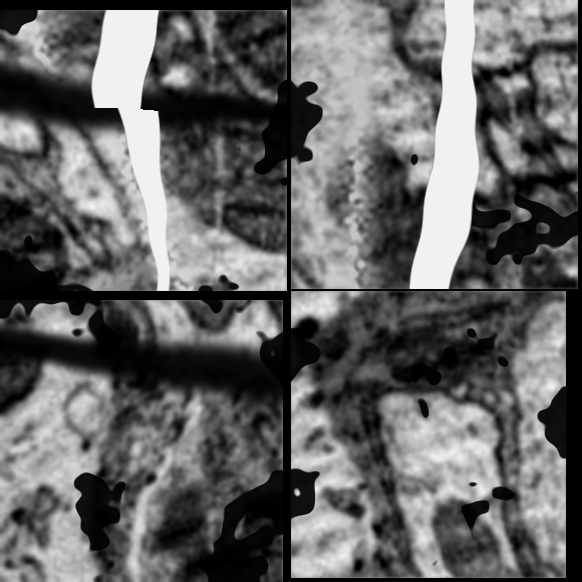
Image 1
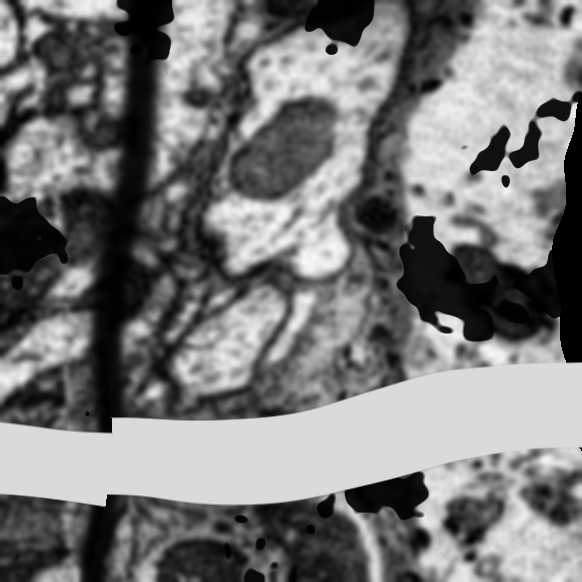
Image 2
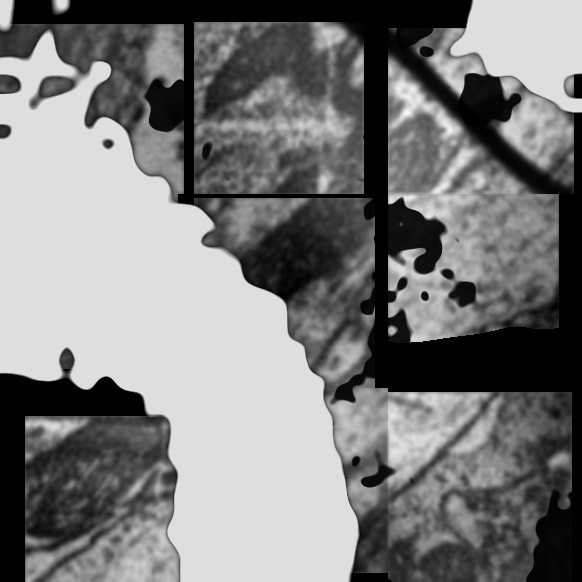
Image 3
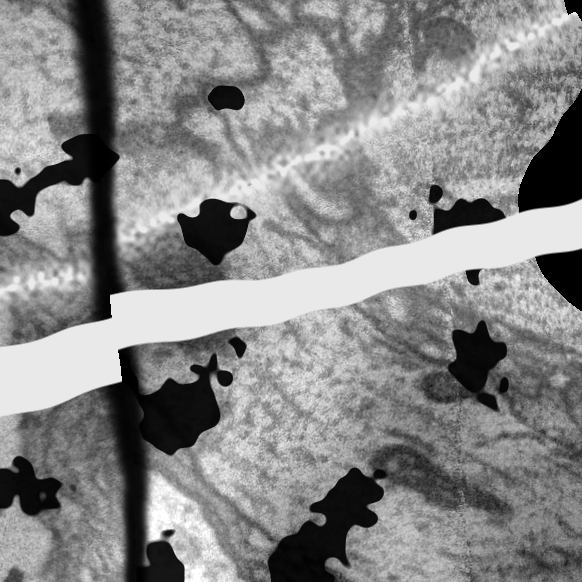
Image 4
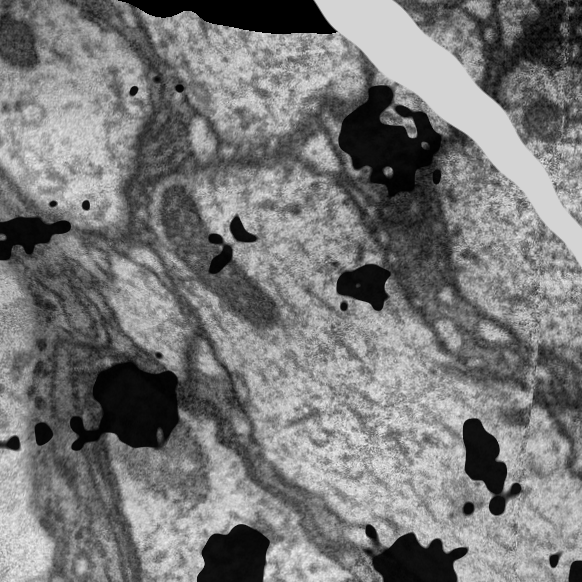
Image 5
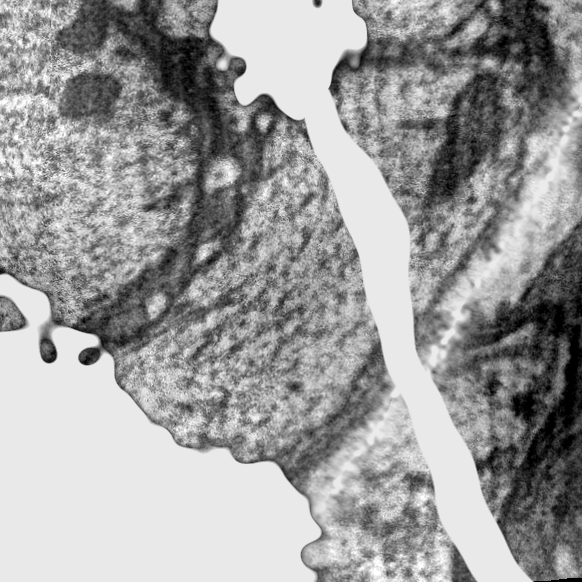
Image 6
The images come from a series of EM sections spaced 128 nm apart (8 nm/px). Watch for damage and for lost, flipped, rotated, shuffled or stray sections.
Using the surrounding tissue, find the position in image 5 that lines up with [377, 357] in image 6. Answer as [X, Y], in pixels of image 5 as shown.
[227, 398]

